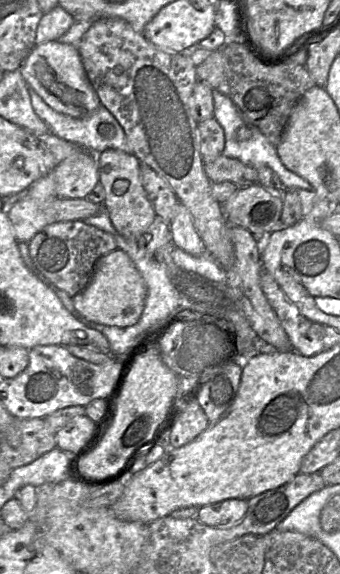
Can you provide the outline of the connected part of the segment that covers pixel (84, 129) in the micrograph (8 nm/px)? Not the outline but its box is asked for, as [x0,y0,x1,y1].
[28,88,133,154]

